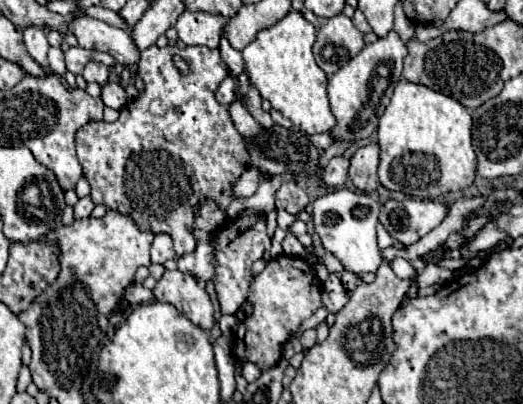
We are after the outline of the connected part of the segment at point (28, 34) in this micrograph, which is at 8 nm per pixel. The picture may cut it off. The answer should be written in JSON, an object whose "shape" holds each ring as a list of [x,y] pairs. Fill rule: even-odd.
{"shape":[[[31,26],[23,30],[23,41],[29,55],[43,67],[47,67],[47,51],[49,43],[45,37],[45,31],[40,27]]]}

